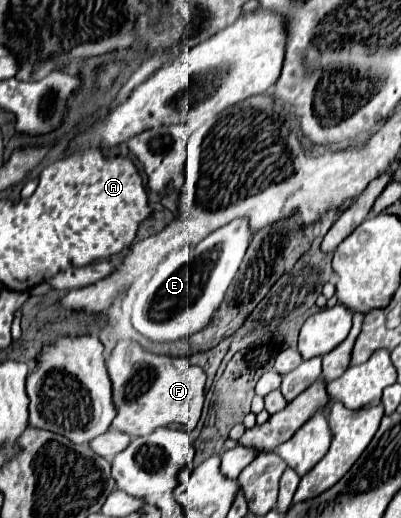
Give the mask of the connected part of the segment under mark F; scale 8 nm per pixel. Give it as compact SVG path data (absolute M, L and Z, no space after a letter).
M118 342L108 358L108 374L114 390L114 406L118 416L112 428L130 436L146 436L162 426L182 426L192 432L200 420L204 406L204 384L206 374L200 366L192 366L188 358L156 356L132 342Z

